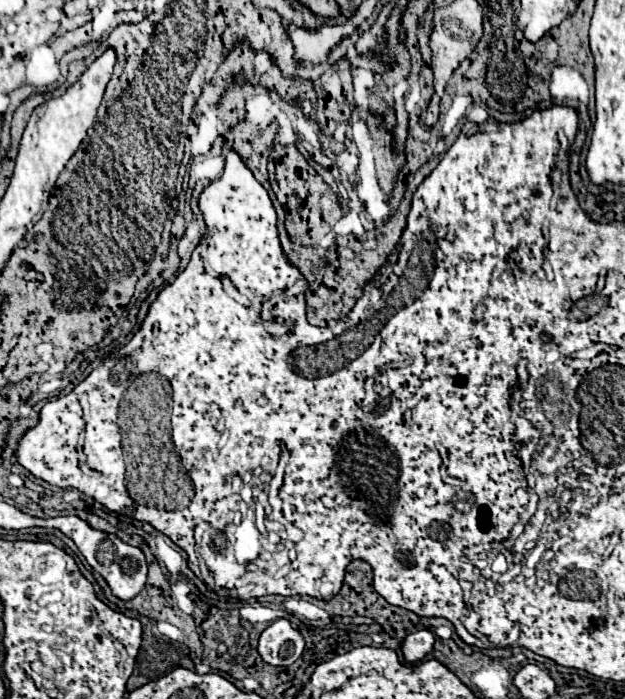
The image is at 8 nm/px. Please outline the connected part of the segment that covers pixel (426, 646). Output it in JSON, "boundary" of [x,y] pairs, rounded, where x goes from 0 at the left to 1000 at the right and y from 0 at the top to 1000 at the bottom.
{"boundary":[[[670,901],[670,904],[654,907],[645,916],[645,938],[648,938],[648,944],[651,947],[674,944],[677,938],[683,938],[693,930],[693,918],[696,918],[696,910],[693,910],[690,901]]]}

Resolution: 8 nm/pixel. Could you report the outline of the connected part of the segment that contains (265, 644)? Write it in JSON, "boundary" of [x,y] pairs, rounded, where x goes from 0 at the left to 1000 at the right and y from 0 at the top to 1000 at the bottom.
{"boundary":[[[446,884],[430,893],[414,910],[414,936],[427,950],[437,953],[462,953],[469,950],[488,927],[488,916],[482,904],[459,887]]]}

